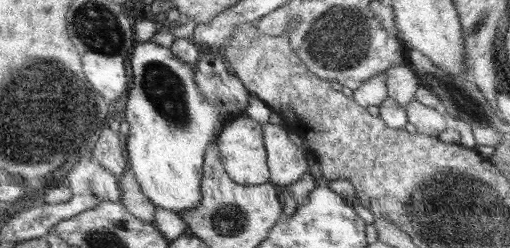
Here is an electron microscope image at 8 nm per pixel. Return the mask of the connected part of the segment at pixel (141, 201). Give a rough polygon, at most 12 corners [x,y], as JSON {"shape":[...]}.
{"shape":[[127,168],[120,202],[137,219],[154,223],[156,205]]}

